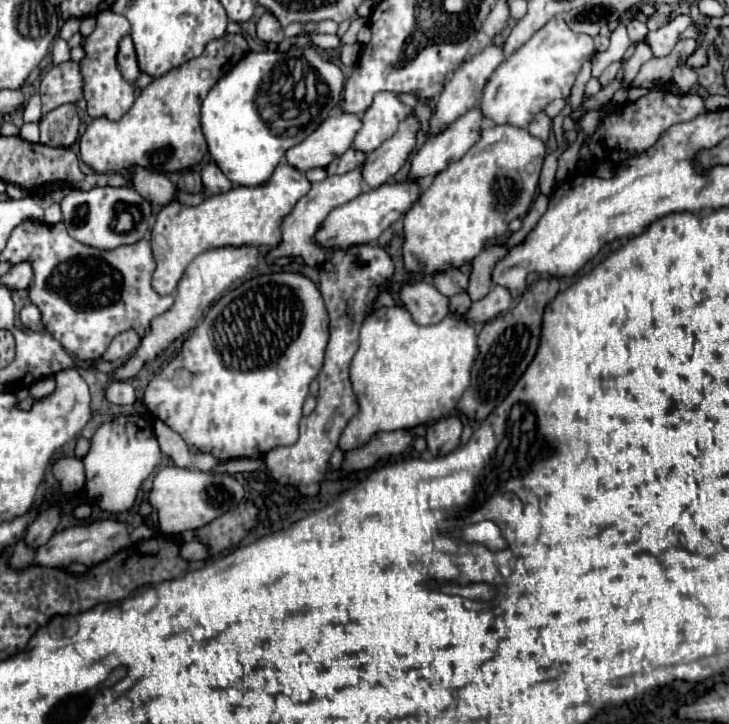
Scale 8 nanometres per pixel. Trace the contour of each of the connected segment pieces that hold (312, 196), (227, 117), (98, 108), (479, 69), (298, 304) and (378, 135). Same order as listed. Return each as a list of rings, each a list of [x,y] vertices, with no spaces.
[[[361,167],[345,173],[345,175],[329,175],[325,181],[321,183],[313,183],[311,191],[301,197],[301,201],[297,201],[295,209],[289,213],[289,217],[285,217],[285,221],[281,221],[281,245],[275,245],[271,249],[267,249],[265,253],[261,253],[265,257],[267,263],[275,263],[281,257],[301,257],[307,265],[311,267],[319,267],[325,261],[325,251],[323,247],[315,241],[315,233],[319,231],[321,223],[327,219],[327,215],[335,209],[345,205],[347,201],[355,199],[359,193],[363,191],[363,179],[361,179]]]
[[[291,47],[289,51],[261,51],[243,57],[227,75],[223,75],[209,91],[201,105],[201,127],[209,145],[209,153],[219,169],[237,185],[257,187],[265,185],[273,169],[283,159],[285,151],[311,135],[341,101],[343,91],[341,69],[325,61],[313,47]]]
[[[101,11],[97,15],[95,31],[83,41],[85,57],[79,61],[79,69],[83,75],[83,97],[87,101],[87,113],[91,117],[107,117],[111,121],[121,119],[135,101],[133,85],[123,79],[117,67],[117,49],[119,41],[129,35],[129,21],[125,15],[117,15],[113,11]]]
[[[489,45],[487,49],[483,49],[479,55],[471,57],[469,61],[465,61],[465,65],[461,65],[461,69],[457,69],[457,73],[451,77],[451,81],[445,85],[445,89],[441,91],[437,103],[435,103],[435,111],[433,117],[429,121],[429,137],[435,137],[437,133],[441,133],[443,129],[447,129],[459,115],[467,113],[469,109],[475,107],[477,99],[481,97],[483,85],[487,83],[487,79],[491,77],[491,73],[497,69],[497,65],[503,61],[503,51],[501,47]]]
[[[287,271],[253,277],[253,279],[245,281],[245,283],[241,283],[241,287],[237,287],[237,289],[229,291],[227,295],[223,295],[209,309],[209,313],[203,317],[203,321],[191,331],[189,339],[183,343],[181,353],[159,375],[155,375],[153,381],[147,385],[147,389],[145,389],[145,405],[157,419],[161,419],[175,433],[179,433],[187,445],[195,447],[201,453],[213,453],[215,457],[221,457],[221,459],[263,457],[273,447],[293,445],[293,441],[297,441],[297,429],[299,429],[299,421],[301,421],[301,407],[303,407],[303,401],[305,401],[305,397],[309,393],[311,381],[321,371],[327,341],[329,341],[329,317],[325,313],[323,297],[321,297],[317,285],[311,279],[307,279],[301,273],[287,273]]]
[[[377,93],[373,105],[363,115],[363,127],[359,129],[353,147],[365,153],[377,149],[387,137],[397,131],[397,125],[413,115],[413,107],[399,101],[397,93]]]

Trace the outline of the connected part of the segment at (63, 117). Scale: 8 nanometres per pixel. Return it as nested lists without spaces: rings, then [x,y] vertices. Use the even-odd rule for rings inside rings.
[[[67,103],[49,111],[41,119],[41,143],[53,147],[69,147],[79,135],[79,115],[77,105]]]

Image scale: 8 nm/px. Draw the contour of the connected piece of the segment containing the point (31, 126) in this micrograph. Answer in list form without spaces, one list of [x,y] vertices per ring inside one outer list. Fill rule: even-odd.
[[[23,123],[19,135],[29,143],[39,143],[39,123]]]

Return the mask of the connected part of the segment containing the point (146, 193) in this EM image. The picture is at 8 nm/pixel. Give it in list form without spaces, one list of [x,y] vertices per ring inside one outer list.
[[[139,165],[133,167],[133,187],[137,189],[137,193],[141,193],[141,197],[157,205],[175,201],[177,193],[177,187],[163,173],[149,173],[145,167]]]

